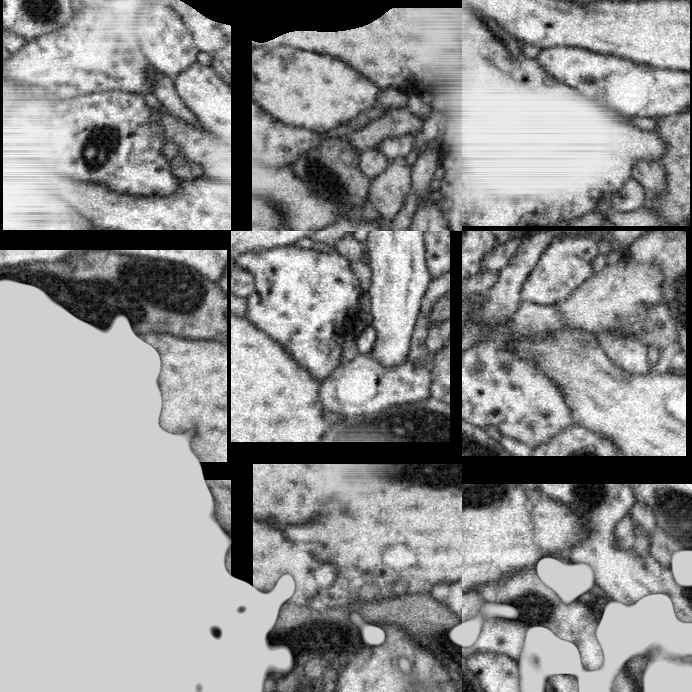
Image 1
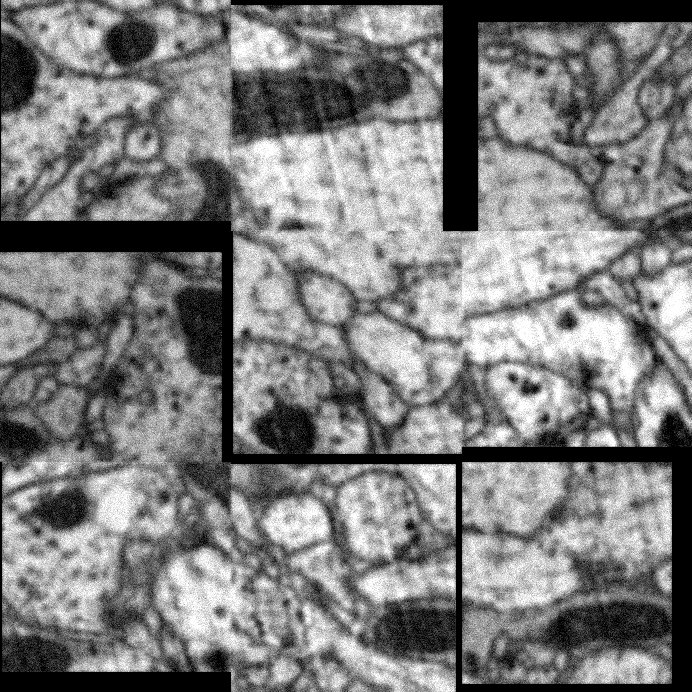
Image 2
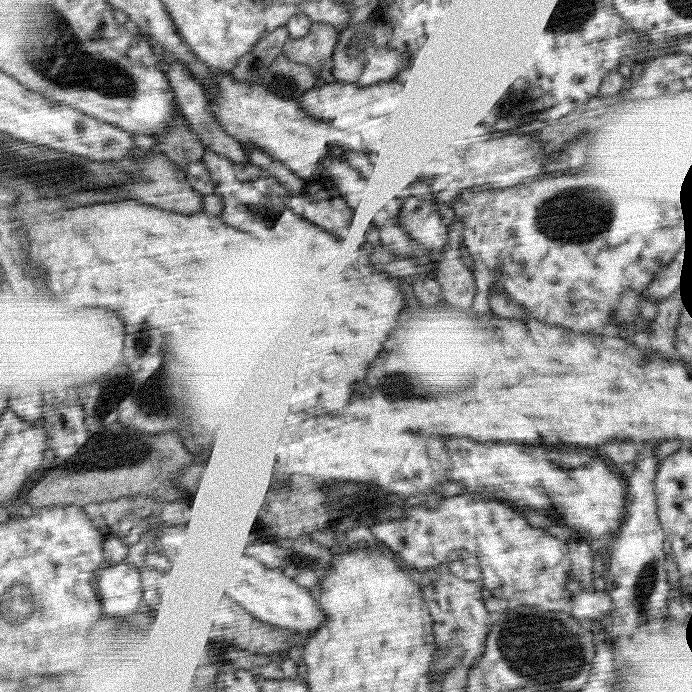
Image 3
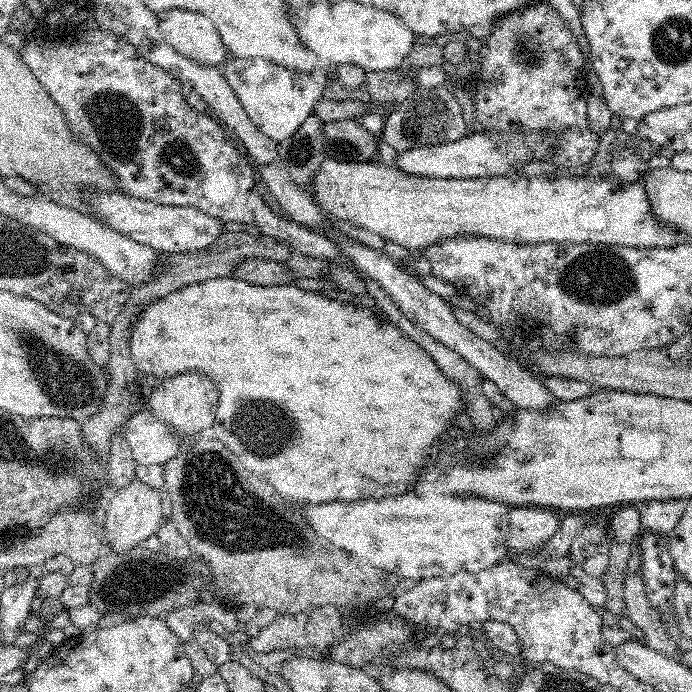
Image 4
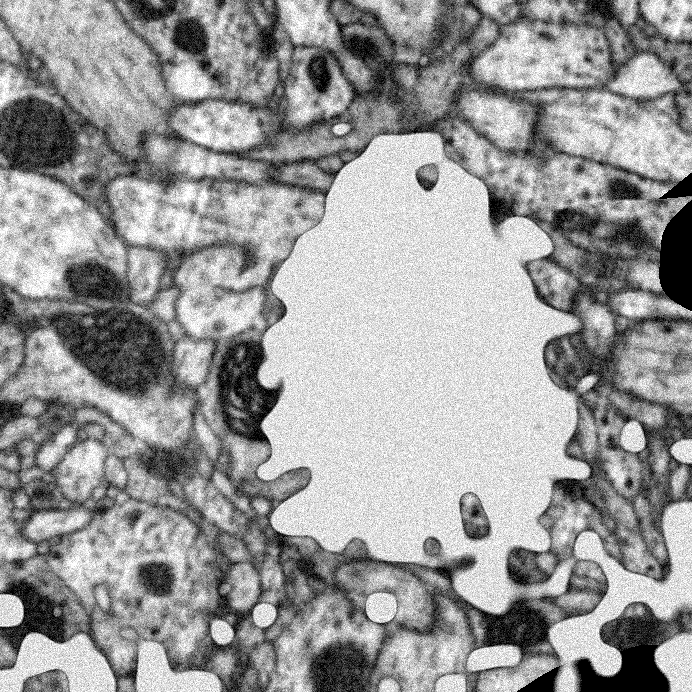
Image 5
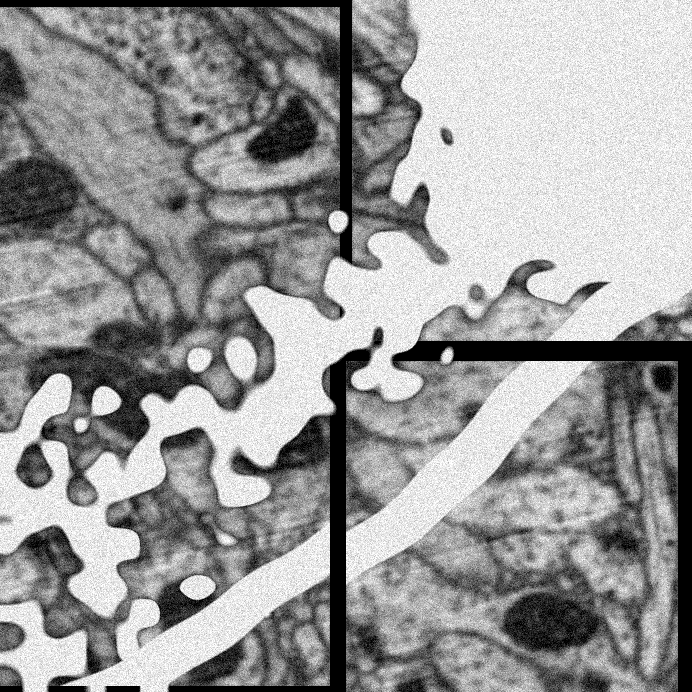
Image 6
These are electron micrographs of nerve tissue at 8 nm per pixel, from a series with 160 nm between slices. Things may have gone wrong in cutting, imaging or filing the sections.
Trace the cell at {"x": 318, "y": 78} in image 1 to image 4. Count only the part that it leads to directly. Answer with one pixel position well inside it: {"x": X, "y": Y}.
{"x": 343, "y": 32}

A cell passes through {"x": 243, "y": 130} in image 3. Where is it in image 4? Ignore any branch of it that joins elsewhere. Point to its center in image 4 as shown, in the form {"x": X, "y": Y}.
{"x": 418, "y": 212}

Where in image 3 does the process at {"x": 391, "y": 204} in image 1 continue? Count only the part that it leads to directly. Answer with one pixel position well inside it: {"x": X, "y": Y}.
{"x": 321, "y": 43}

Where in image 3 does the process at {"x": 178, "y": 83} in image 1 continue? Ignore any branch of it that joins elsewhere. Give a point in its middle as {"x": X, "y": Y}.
{"x": 221, "y": 25}

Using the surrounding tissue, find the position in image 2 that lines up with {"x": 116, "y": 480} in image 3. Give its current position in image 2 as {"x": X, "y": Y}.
{"x": 419, "y": 663}

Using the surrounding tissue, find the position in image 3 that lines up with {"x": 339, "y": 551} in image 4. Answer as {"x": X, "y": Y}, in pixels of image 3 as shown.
{"x": 314, "y": 469}

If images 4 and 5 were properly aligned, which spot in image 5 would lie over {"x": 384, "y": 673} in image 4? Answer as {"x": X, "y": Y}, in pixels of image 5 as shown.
{"x": 402, "y": 570}

